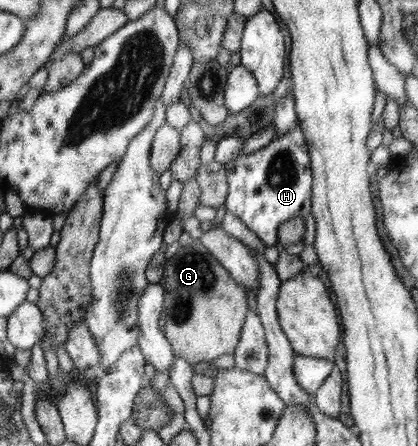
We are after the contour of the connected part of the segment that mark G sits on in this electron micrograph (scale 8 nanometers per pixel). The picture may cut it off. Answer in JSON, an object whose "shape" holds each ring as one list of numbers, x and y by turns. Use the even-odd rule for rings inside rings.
{"shape":[[194,241,180,246,177,253,166,262,164,277,160,283,166,290,164,332,176,356,183,357,192,365,203,361,210,364,214,359,218,359,226,353,235,352,248,311,246,291,244,291,243,284,236,283,227,268,202,243]]}

